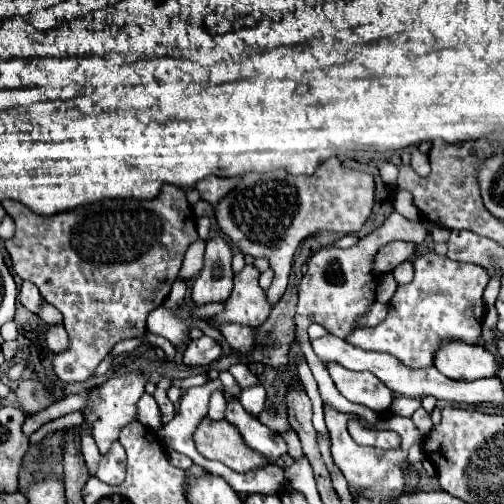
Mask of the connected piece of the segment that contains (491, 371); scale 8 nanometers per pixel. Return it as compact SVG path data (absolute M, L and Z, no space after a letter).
M442 344L442 352L434 356L434 366L452 380L476 380L494 376L500 362L484 346L470 344Z

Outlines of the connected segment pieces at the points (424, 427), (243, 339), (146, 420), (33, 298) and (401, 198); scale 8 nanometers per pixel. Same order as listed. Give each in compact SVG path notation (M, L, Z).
M418 408L414 414L412 414L412 422L420 428L420 434L422 434L422 440L430 434L432 430L432 422L430 422L430 414L424 410L424 408Z
M224 324L218 328L222 334L226 334L226 342L230 344L230 348L246 354L254 346L254 328L240 324Z
M144 392L138 400L138 422L142 422L146 428L158 432L162 428L162 414L152 394Z
M24 282L24 286L20 288L20 302L22 302L30 312L38 312L40 292L38 292L38 288L34 288L32 282Z
M396 190L396 200L394 200L396 212L400 212L408 220L420 220L420 210L412 202L412 194L406 190Z

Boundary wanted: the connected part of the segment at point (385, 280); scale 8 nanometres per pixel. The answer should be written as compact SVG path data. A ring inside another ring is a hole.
M392 272L382 274L382 276L380 276L380 282L378 282L378 288L376 288L376 300L388 304L388 302L392 300L396 288L398 288L398 284L396 284L396 280L394 280L394 274L392 274Z

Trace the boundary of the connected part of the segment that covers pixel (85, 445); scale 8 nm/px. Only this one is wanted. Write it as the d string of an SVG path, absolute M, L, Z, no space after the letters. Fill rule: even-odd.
M84 430L82 432L82 456L88 464L88 470L90 474L96 474L96 468L98 468L98 460L100 460L100 452L98 452L98 446L94 442L94 436L90 430Z

